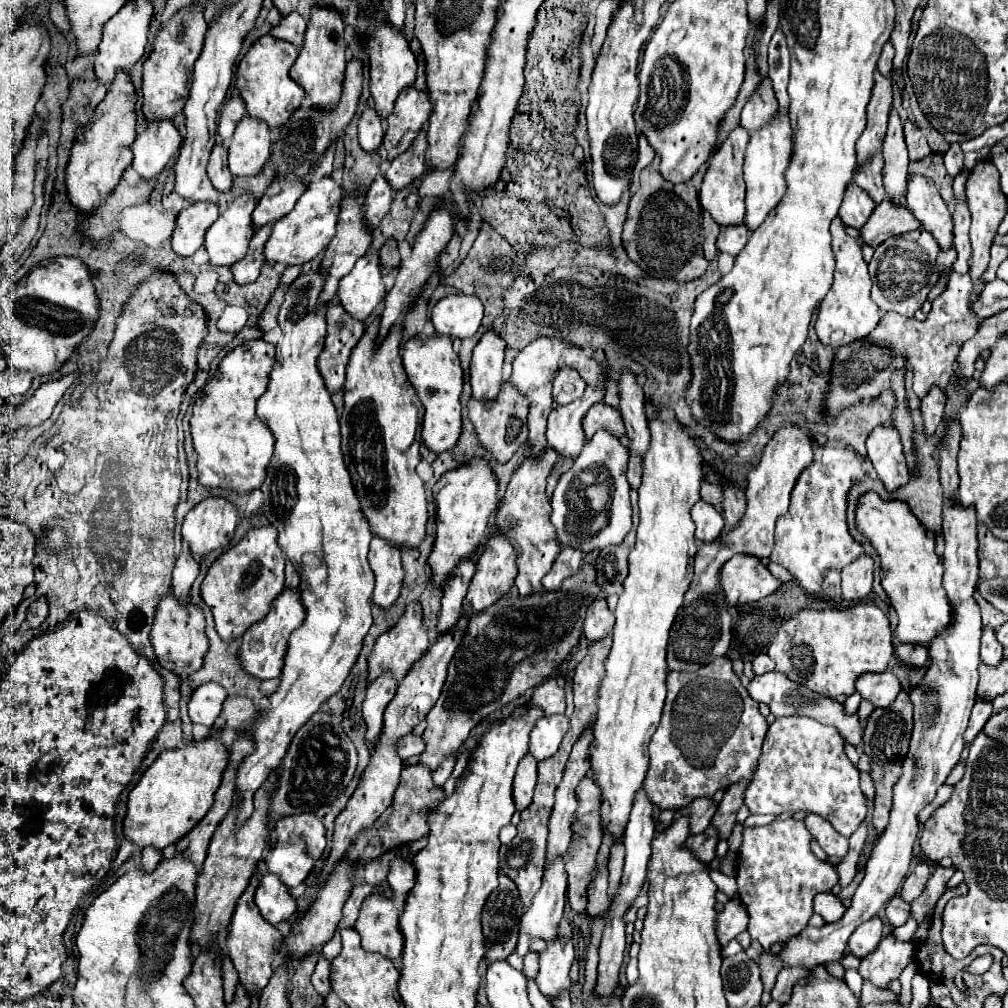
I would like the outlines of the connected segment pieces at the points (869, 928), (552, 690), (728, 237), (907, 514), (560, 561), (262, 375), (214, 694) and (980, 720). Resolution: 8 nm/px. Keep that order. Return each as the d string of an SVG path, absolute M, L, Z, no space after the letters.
M878 915L872 917L870 921L858 925L856 931L848 939L850 953L858 959L864 957L866 953L872 953L882 939L882 929L884 929L884 925L882 925L882 919Z
M550 677L542 685L538 685L530 699L534 701L534 705L542 707L546 715L558 715L558 713L564 713L566 709L564 689L556 685L556 677Z
M746 223L728 225L728 227L722 227L722 231L718 235L718 241L716 241L716 247L722 253L738 255L744 249L746 241L748 241L748 227L746 227Z
M866 493L856 509L856 525L870 539L880 555L882 587L898 615L896 639L926 647L952 621L952 609L942 589L942 561L934 553L934 541L926 535L920 521L912 515L904 501L882 501L876 493Z
M570 547L562 549L558 559L556 559L556 563L554 563L554 567L550 569L550 573L542 579L542 587L546 591L558 589L558 585L566 577L574 575L580 569L580 565L582 565L582 553L578 553L578 549L570 549Z
M256 339L230 351L218 365L216 375L202 389L190 417L194 451L198 455L198 483L222 487L238 495L258 489L266 479L266 467L274 453L274 437L256 415L256 401L266 393L274 365L274 345Z
M202 685L202 689L194 691L194 697L188 701L188 713L192 723L200 723L206 727L212 727L220 713L222 713L222 703L226 701L228 693L220 685Z
M976 701L974 709L972 709L972 715L970 715L968 729L966 729L966 733L964 733L964 743L966 743L966 747L970 747L970 743L974 741L974 737L982 731L982 727L984 727L984 723L988 721L990 713L992 713L992 705L990 705L990 703L986 703L986 701Z

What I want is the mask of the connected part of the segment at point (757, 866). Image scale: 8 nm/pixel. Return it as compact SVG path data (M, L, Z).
M778 819L770 825L744 827L742 831L742 845L738 849L738 873L736 873L738 897L746 905L746 911L750 915L750 923L748 923L750 937L760 941L760 945L766 951L770 951L770 947L778 941L788 941L800 935L814 913L812 911L814 895L830 893L832 887L838 883L836 867L816 859L810 849L810 841L812 841L812 835L808 833L804 821L794 821L794 819L784 819L784 821Z

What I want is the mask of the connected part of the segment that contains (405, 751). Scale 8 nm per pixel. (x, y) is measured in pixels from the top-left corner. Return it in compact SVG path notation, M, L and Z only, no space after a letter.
M414 733L402 737L402 741L398 741L398 755L402 759L410 759L410 757L416 757L418 753L422 753L426 749L426 741L424 737L418 737Z

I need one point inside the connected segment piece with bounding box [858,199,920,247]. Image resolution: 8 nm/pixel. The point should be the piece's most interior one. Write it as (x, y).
(886, 221)

